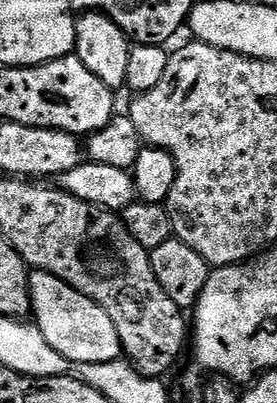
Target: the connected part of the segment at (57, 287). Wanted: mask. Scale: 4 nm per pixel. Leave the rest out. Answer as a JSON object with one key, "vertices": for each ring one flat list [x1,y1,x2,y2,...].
{"vertices":[[41,271,30,275,30,306,32,321,39,331,64,355,64,359,76,363,108,363,123,356,120,335,116,335,116,323,92,299,80,295,64,279]]}

